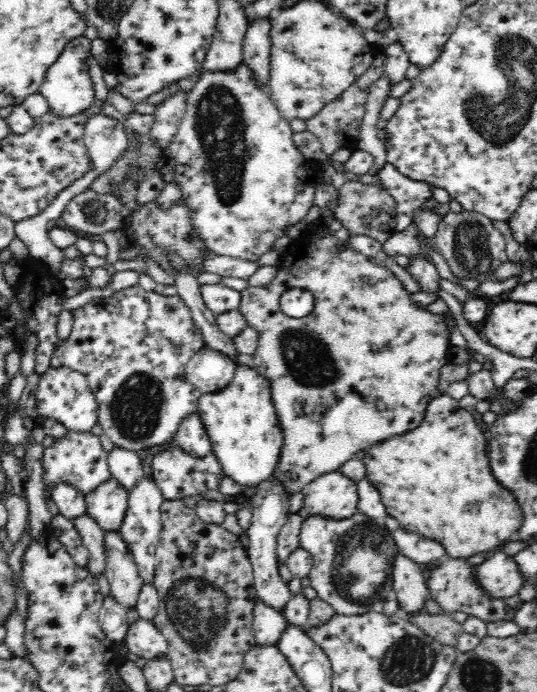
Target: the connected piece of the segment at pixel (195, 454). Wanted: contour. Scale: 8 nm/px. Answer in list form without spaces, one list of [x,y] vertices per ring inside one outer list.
[[[190,414],[179,424],[176,444],[192,458],[204,458],[211,452],[211,442],[199,414]]]

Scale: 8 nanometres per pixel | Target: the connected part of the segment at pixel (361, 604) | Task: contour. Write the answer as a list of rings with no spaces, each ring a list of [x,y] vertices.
[[[360,513],[346,520],[328,520],[321,516],[305,519],[300,530],[300,547],[312,553],[314,565],[309,576],[310,587],[316,590],[317,598],[330,605],[336,614],[345,616],[367,614],[379,608],[390,594],[390,579],[392,578],[392,561],[397,553],[393,533],[385,527],[385,516],[380,520],[372,520]]]

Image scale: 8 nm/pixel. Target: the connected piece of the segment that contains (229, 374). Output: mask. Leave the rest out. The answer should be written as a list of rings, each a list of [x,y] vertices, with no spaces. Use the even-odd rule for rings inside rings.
[[[208,346],[193,354],[186,366],[187,379],[203,394],[222,390],[234,380],[237,364]]]

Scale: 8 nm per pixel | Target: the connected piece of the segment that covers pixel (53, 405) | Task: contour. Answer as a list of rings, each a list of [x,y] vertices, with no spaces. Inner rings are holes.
[[[61,367],[49,368],[41,374],[38,388],[36,388],[38,416],[44,415],[61,422],[68,431],[77,433],[90,432],[97,423],[97,408],[94,393],[83,374],[76,370]]]

